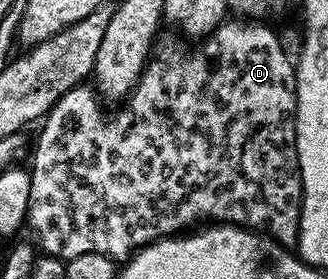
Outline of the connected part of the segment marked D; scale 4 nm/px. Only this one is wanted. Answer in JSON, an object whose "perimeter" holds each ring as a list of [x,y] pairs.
{"perimeter":[[[234,17],[223,21],[211,35],[206,36],[197,45],[187,45],[177,34],[163,34],[152,48],[151,57],[146,62],[140,81],[122,105],[126,107],[112,112],[111,115],[106,115],[105,109],[102,108],[103,100],[93,86],[74,87],[64,93],[64,97],[60,97],[60,101],[56,101],[54,108],[41,120],[42,132],[38,135],[38,144],[35,147],[33,144],[32,147],[34,167],[29,168],[32,193],[28,197],[26,227],[34,234],[33,242],[45,254],[55,255],[63,261],[84,257],[84,253],[100,253],[109,255],[115,261],[122,261],[133,255],[139,247],[147,247],[157,239],[169,239],[171,235],[181,235],[199,225],[233,223],[236,227],[249,227],[252,231],[268,235],[281,247],[293,248],[298,242],[302,209],[302,178],[296,153],[294,124],[298,104],[298,76],[291,56],[290,59],[286,56],[277,33],[270,27],[273,26]]]}

